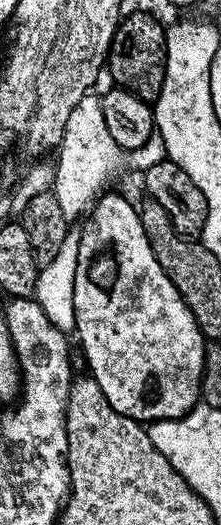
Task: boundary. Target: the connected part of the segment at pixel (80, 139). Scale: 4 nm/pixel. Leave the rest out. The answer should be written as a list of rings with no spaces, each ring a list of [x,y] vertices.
[[[94,92],[82,97],[68,116],[68,123],[65,124],[56,153],[58,160],[56,159],[54,164],[52,193],[59,201],[60,209],[63,210],[68,222],[74,222],[83,211],[84,214],[91,207],[104,184],[128,172],[144,174],[153,164],[162,163],[167,159],[164,138],[157,130],[140,148],[132,150],[120,148],[120,144],[112,139],[112,134],[104,121],[101,97]]]

